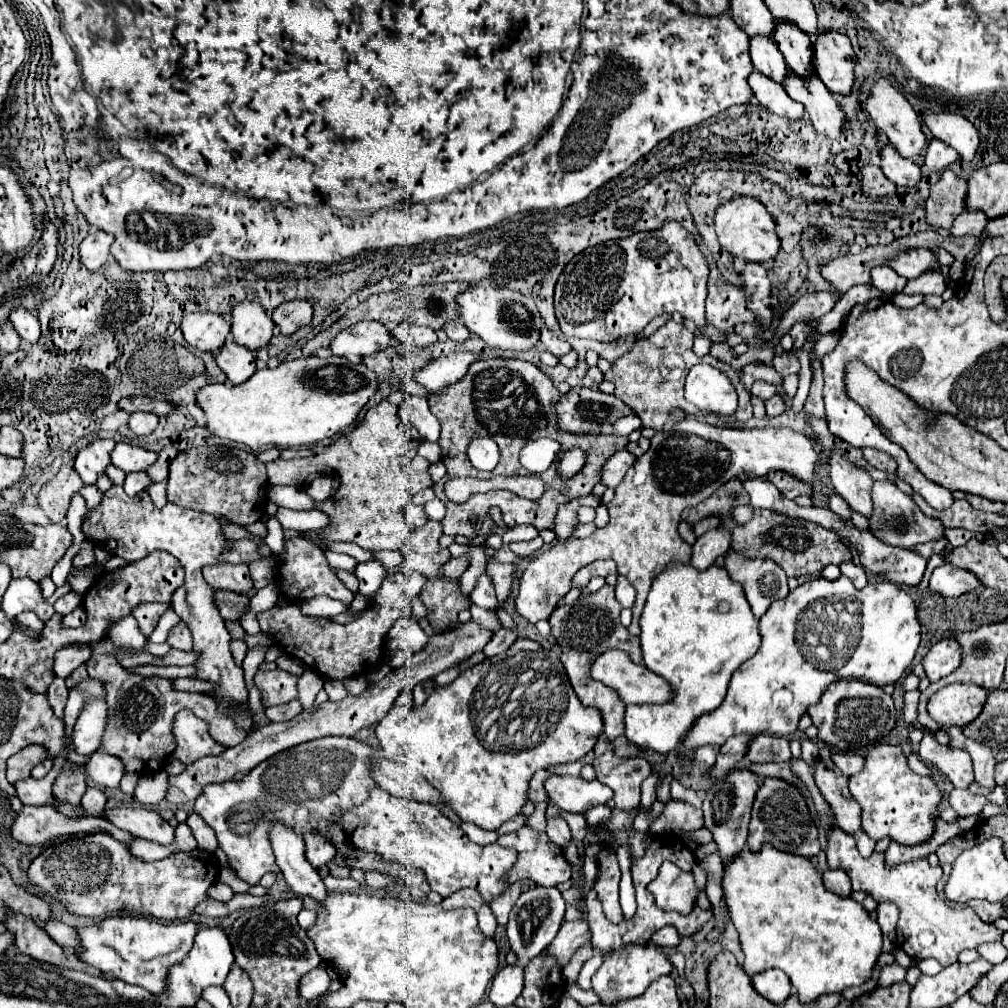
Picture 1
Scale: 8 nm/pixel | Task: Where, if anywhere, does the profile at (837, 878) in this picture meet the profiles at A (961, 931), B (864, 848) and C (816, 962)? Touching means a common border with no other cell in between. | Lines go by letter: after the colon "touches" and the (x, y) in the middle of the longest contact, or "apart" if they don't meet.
A: touches (846, 874)
B: apart
C: touches (831, 890)

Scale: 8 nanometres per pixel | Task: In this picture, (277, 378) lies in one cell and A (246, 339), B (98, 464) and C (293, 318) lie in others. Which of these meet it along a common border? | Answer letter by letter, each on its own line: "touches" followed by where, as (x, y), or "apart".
A: apart
B: apart
C: apart

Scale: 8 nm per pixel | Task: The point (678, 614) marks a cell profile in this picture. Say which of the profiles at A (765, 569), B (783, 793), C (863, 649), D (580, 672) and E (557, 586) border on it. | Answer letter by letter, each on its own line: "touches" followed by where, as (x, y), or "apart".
A: touches (743, 593)
B: apart
C: touches (728, 683)
D: touches (641, 649)
E: touches (650, 589)

